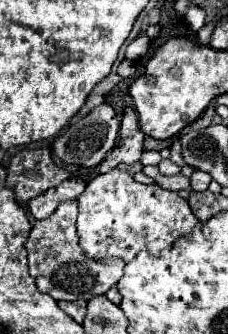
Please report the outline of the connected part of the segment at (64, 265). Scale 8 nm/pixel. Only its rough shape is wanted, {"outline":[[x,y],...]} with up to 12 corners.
{"outline":[[76,200],[38,220],[30,276],[54,300],[90,300],[124,274],[84,258]]}

